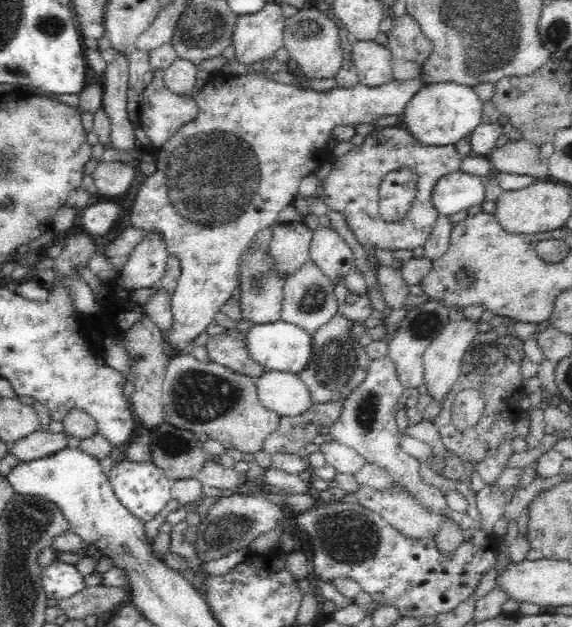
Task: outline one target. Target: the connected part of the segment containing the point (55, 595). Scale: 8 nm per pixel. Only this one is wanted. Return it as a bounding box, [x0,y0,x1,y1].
[41,560,86,603]

